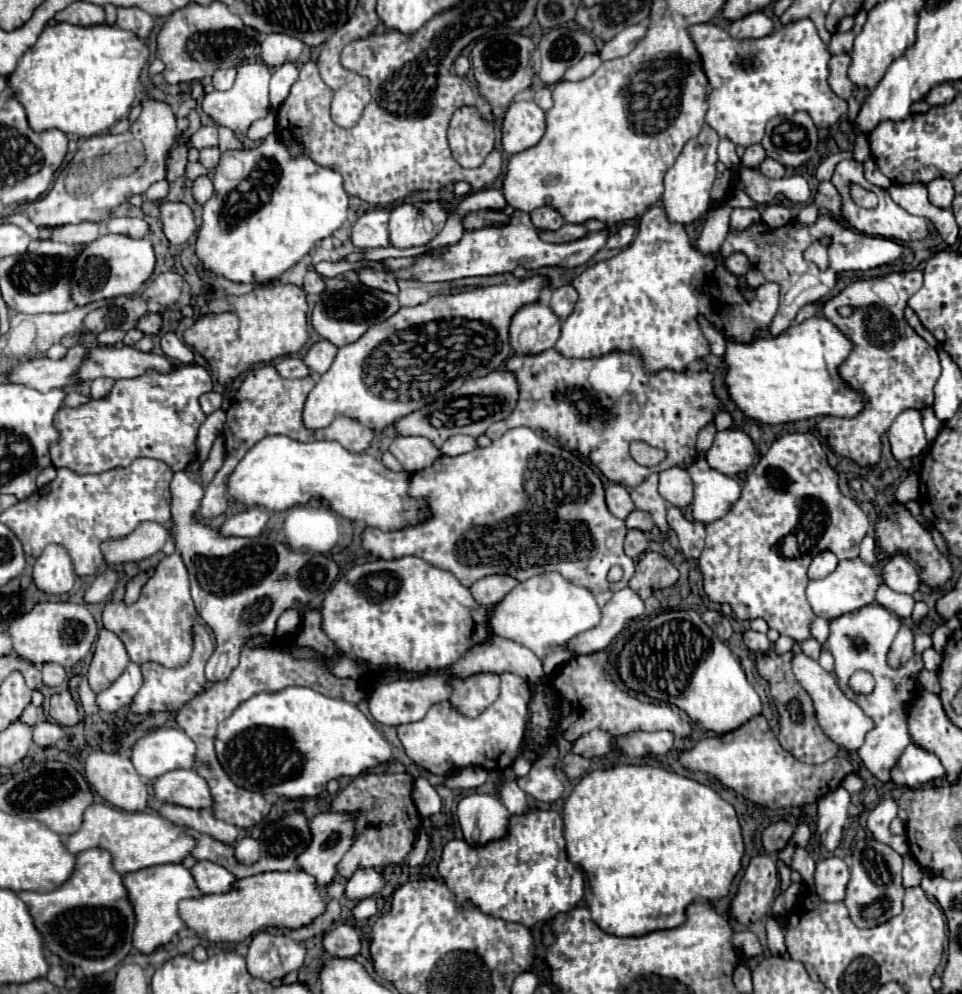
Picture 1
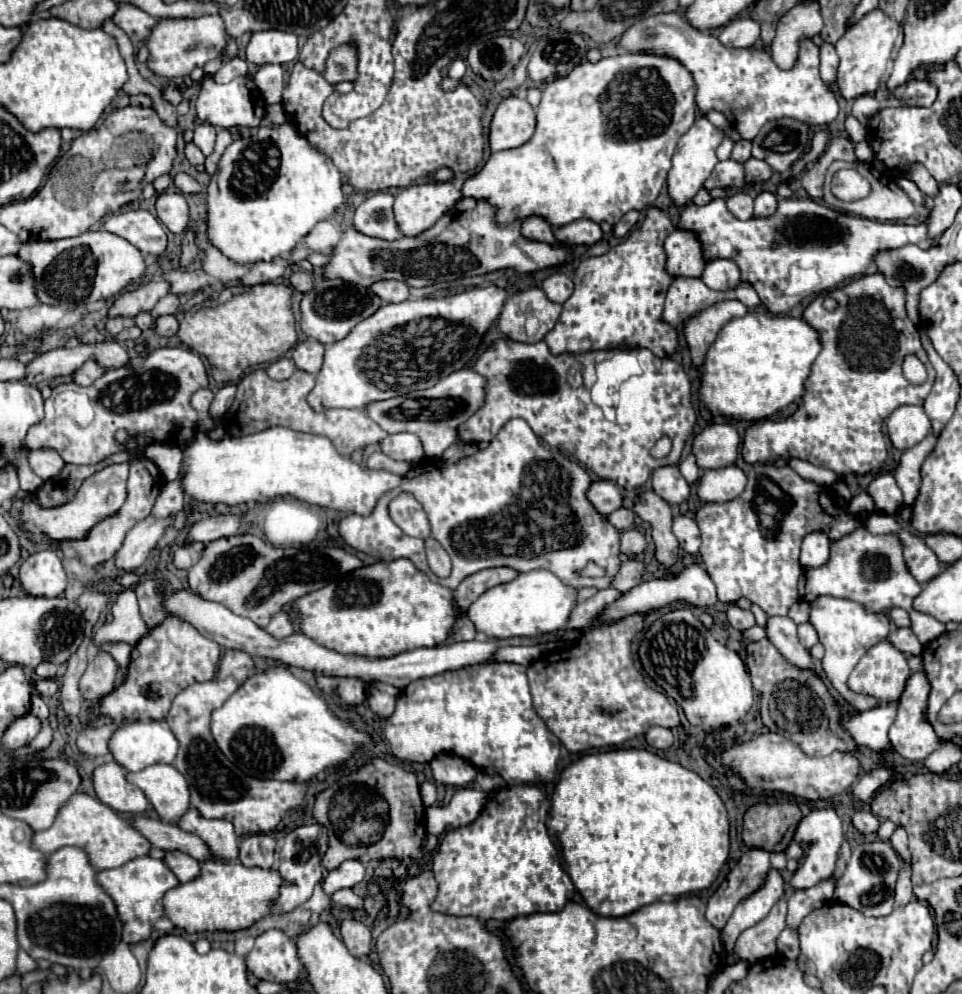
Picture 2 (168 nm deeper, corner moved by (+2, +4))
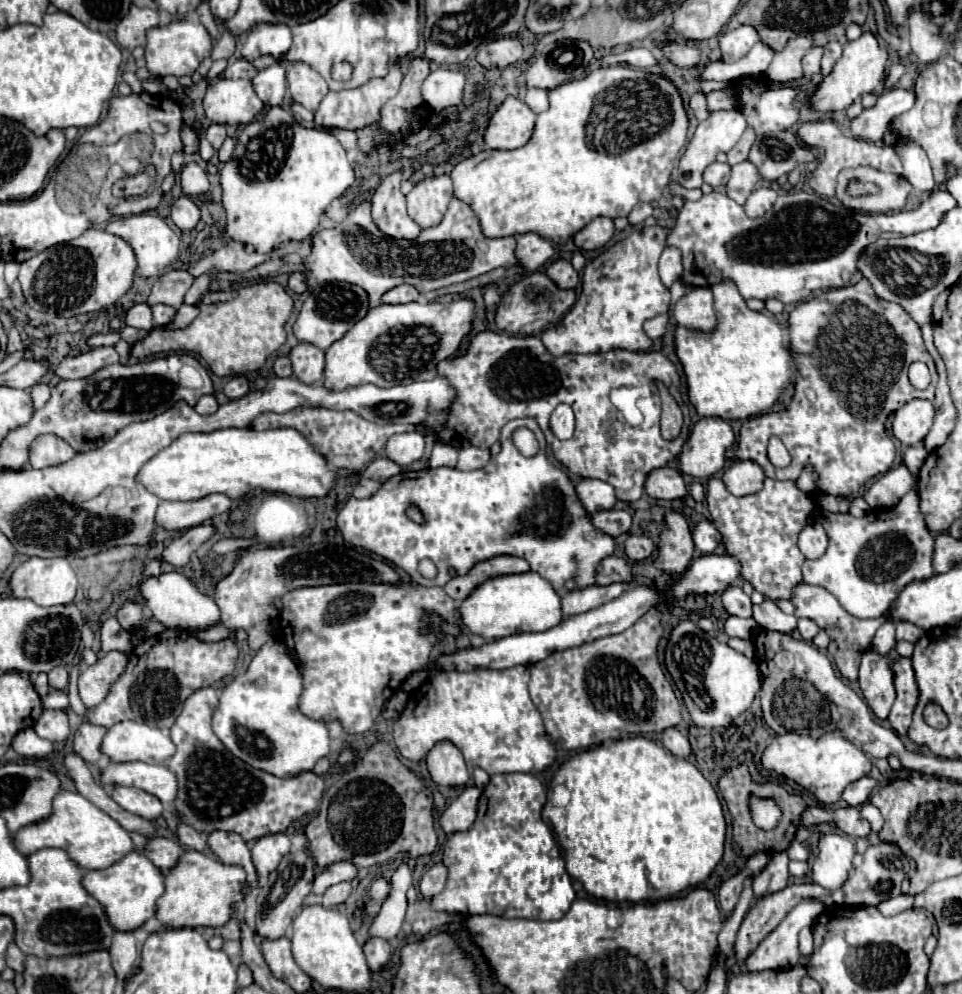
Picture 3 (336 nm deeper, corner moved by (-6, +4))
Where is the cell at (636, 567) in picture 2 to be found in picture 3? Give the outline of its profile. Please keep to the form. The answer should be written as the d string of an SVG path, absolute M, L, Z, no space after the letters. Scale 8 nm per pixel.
M607 556L599 562L597 572L595 572L595 582L599 586L611 584L611 582L629 582L631 580L631 568L627 566L625 560L617 556Z

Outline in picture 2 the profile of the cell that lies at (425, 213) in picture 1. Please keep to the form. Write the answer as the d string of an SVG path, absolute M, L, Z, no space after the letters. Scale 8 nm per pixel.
M451 182L403 188L393 204L395 222L403 236L421 234L435 226L435 222L461 198L463 194Z

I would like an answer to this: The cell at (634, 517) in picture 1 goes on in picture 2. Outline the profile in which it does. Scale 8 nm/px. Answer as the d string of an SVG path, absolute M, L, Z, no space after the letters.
M619 508L615 510L613 514L607 516L607 520L617 528L617 530L629 530L633 528L633 520L635 520L635 514L627 508Z

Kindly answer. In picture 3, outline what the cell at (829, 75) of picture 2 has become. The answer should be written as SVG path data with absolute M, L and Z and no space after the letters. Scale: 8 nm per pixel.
M829 42L827 46L823 46L823 60L821 60L821 74L829 74L831 66L841 58L841 44L839 42Z

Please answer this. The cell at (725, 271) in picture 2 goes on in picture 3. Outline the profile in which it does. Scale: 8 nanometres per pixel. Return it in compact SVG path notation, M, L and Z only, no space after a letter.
M719 282L711 290L717 316L715 330L701 332L683 326L675 328L675 352L679 362L683 364L689 400L699 416L721 416L723 420L747 420L753 414L769 412L773 402L789 384L789 376L795 374L793 354L787 344L787 334L783 328L779 328L775 318L767 316L765 312L749 310L733 282Z

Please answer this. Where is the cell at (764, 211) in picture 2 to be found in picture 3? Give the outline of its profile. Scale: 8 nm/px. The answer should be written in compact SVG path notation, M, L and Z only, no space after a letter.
M761 186L761 188L757 188L757 190L753 190L753 192L749 194L749 198L747 198L745 204L743 204L743 210L745 210L745 214L747 214L749 218L759 218L759 216L763 216L767 210L771 210L775 198L777 198L777 192L775 192L773 188Z

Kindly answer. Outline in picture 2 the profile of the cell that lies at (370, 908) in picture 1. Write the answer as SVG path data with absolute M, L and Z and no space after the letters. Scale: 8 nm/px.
M337 890L333 896L331 896L331 900L337 904L337 906L341 906L341 908L351 908L351 910L361 910L363 908L363 896L359 896L359 894L355 894L353 890Z

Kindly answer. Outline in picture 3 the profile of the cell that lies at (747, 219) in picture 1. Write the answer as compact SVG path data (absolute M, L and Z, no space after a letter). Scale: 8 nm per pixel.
M741 162L731 166L731 176L729 182L725 186L727 196L731 200L735 200L737 204L743 204L747 200L747 194L753 192L753 188L759 184L759 172L755 170L755 166L751 166L751 162Z

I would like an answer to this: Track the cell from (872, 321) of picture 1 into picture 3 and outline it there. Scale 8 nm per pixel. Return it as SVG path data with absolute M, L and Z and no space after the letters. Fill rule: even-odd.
M863 278L853 286L835 288L821 292L809 302L799 302L789 312L789 348L795 356L795 394L791 404L773 414L759 414L743 422L739 430L739 444L725 452L727 460L755 460L763 466L765 476L773 480L797 480L801 470L807 466L817 474L817 490L831 496L853 498L859 494L859 488L875 478L885 474L895 460L895 444L885 430L889 414L897 412L903 404L913 398L933 400L937 372L933 358L923 346L919 326L911 316L893 302L883 302L871 290L871 284ZM911 362L925 362L931 370L931 388L915 390L907 378L907 368ZM769 436L779 436L785 448L791 454L791 464L787 468L775 468L767 460L767 440Z

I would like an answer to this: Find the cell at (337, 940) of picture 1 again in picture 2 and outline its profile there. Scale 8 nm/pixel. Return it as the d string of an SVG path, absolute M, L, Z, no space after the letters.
M343 920L341 922L341 940L353 956L367 956L371 952L371 932L365 924L357 920Z

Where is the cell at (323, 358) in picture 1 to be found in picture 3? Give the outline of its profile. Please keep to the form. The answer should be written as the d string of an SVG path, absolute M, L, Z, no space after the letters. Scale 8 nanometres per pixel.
M297 344L289 352L289 360L293 366L293 374L307 384L319 384L323 380L323 368L325 368L325 352L311 344Z

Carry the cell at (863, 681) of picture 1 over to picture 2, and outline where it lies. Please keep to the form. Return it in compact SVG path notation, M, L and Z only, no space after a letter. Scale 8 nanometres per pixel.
M887 640L873 646L851 672L847 686L853 692L869 694L881 702L897 700L911 676L907 656Z

